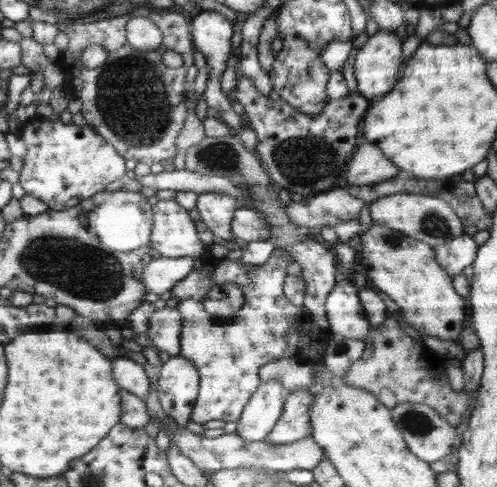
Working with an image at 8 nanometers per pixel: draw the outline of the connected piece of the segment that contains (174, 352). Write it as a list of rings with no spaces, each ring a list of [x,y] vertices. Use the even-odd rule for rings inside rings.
[[[162,308],[152,314],[146,332],[152,346],[170,357],[180,355],[181,315],[176,308]]]

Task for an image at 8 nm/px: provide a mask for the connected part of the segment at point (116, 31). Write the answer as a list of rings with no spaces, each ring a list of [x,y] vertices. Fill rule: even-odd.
[[[148,5],[124,15],[91,23],[72,23],[66,27],[64,32],[66,32],[69,38],[68,47],[66,50],[61,51],[62,56],[56,64],[67,76],[65,80],[69,82],[71,97],[75,105],[80,108],[79,113],[86,120],[86,124],[90,124],[90,127],[100,134],[106,142],[110,142],[116,149],[116,152],[123,156],[124,159],[134,159],[138,163],[146,163],[148,165],[156,164],[156,162],[162,165],[172,163],[174,156],[178,154],[176,138],[187,118],[185,98],[187,91],[184,87],[184,77],[186,72],[188,72],[188,68],[194,64],[191,23],[186,22],[182,12],[178,8],[159,10]],[[142,16],[150,18],[160,29],[163,36],[163,44],[162,48],[158,48],[158,53],[173,50],[175,54],[180,54],[183,59],[181,67],[166,67],[158,54],[130,46],[126,38],[126,23],[134,17]],[[92,43],[98,43],[106,47],[108,49],[108,56],[104,64],[89,69],[82,64],[82,51]]]

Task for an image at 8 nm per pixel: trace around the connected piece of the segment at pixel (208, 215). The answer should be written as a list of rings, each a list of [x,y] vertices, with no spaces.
[[[202,192],[198,195],[196,207],[199,218],[214,236],[223,240],[231,240],[232,218],[238,208],[236,198],[222,192]]]

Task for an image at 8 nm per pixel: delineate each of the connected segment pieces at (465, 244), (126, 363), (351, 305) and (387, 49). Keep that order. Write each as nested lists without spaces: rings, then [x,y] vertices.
[[[463,232],[462,235],[435,246],[433,249],[440,267],[453,277],[462,273],[466,266],[474,262],[478,247],[473,235]]]
[[[128,357],[114,358],[114,377],[119,388],[143,400],[147,398],[151,383],[142,365]]]
[[[350,278],[338,281],[328,293],[325,302],[328,329],[348,339],[364,340],[371,326],[354,283]]]
[[[378,29],[374,35],[368,37],[366,43],[359,48],[353,65],[358,94],[373,102],[379,101],[394,88],[404,66],[402,56],[404,40],[403,31],[384,31],[384,29]]]

